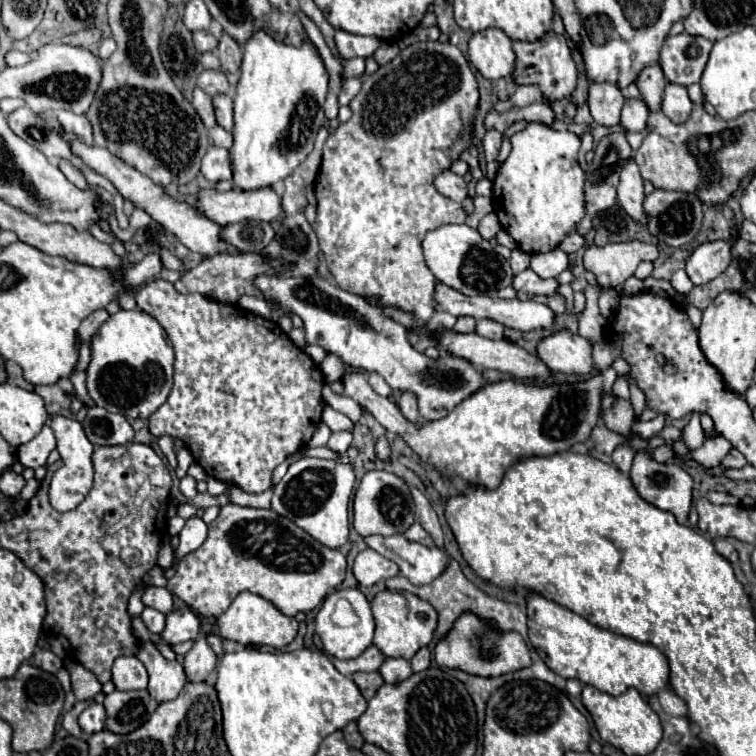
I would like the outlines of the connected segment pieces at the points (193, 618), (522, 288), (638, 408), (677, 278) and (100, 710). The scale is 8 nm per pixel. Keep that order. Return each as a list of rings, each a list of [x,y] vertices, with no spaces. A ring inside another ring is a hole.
[[[174,609],[166,615],[166,629],[162,633],[162,641],[168,645],[176,645],[182,641],[194,641],[200,633],[200,617],[192,609]]]
[[[526,269],[522,273],[518,273],[512,281],[512,287],[518,291],[518,293],[526,293],[530,297],[534,295],[546,295],[546,297],[552,297],[558,293],[558,279],[542,279],[538,277],[532,269]]]
[[[633,378],[629,380],[630,398],[634,408],[636,417],[639,417],[646,408],[646,399],[644,393],[637,387],[636,381]]]
[[[680,269],[680,271],[676,271],[674,275],[672,275],[672,279],[670,279],[670,283],[672,283],[672,287],[678,291],[678,293],[688,293],[694,285],[692,285],[692,281],[686,277],[686,273]]]
[[[90,703],[90,707],[86,707],[82,711],[82,715],[78,717],[80,729],[88,735],[102,731],[104,721],[106,721],[106,711],[104,711],[104,705],[100,705],[100,703]]]

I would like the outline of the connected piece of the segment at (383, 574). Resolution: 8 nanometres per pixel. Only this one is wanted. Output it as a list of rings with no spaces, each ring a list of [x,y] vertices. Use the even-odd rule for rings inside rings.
[[[374,549],[360,551],[356,555],[356,561],[354,561],[354,577],[364,587],[370,587],[370,585],[376,585],[380,581],[386,581],[386,579],[398,575],[398,571],[400,569],[398,569],[398,565],[394,561],[382,557]]]

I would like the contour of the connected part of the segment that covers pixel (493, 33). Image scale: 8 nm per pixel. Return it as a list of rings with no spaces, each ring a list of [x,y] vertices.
[[[496,27],[478,31],[468,41],[468,59],[486,79],[508,77],[514,69],[512,39]]]

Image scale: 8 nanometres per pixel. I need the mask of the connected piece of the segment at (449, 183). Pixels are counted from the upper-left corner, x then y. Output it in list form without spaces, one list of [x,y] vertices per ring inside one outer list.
[[[452,171],[440,173],[440,175],[436,177],[434,185],[436,185],[436,189],[438,189],[444,197],[448,197],[448,199],[452,199],[452,201],[462,203],[462,201],[468,197],[466,181],[464,181],[462,177],[458,177],[456,173],[452,173]]]

